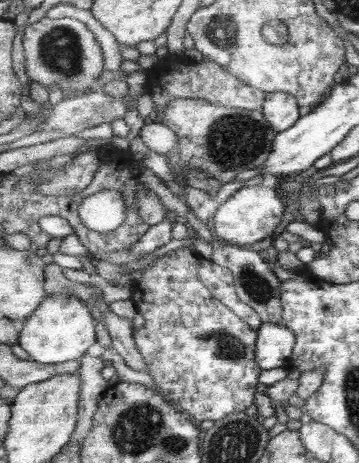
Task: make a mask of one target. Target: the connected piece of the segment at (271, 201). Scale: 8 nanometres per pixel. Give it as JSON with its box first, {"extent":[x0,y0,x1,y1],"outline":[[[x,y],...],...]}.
{"extent":[211,184,284,245],"outline":[[[261,184],[244,186],[226,203],[220,205],[211,226],[218,238],[222,238],[228,244],[252,245],[266,237],[276,236],[282,228],[282,216],[284,218],[284,215],[284,201],[276,189],[263,187]]]}

